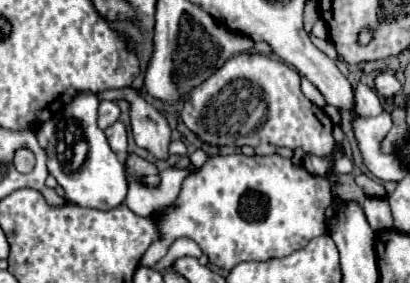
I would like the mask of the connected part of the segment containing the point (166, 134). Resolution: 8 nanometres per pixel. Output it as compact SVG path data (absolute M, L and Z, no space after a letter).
M123 88L123 90L105 90L97 94L99 100L103 98L125 98L131 104L131 132L135 144L139 148L147 148L155 158L165 160L169 142L171 142L171 128L167 118L149 102L145 102L137 92Z

